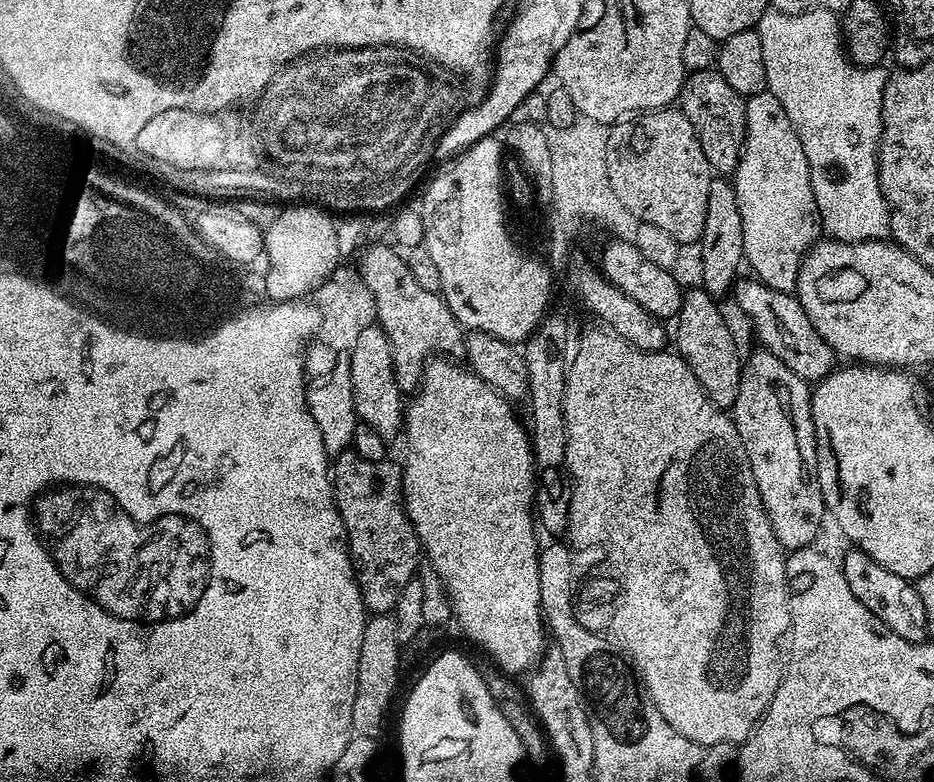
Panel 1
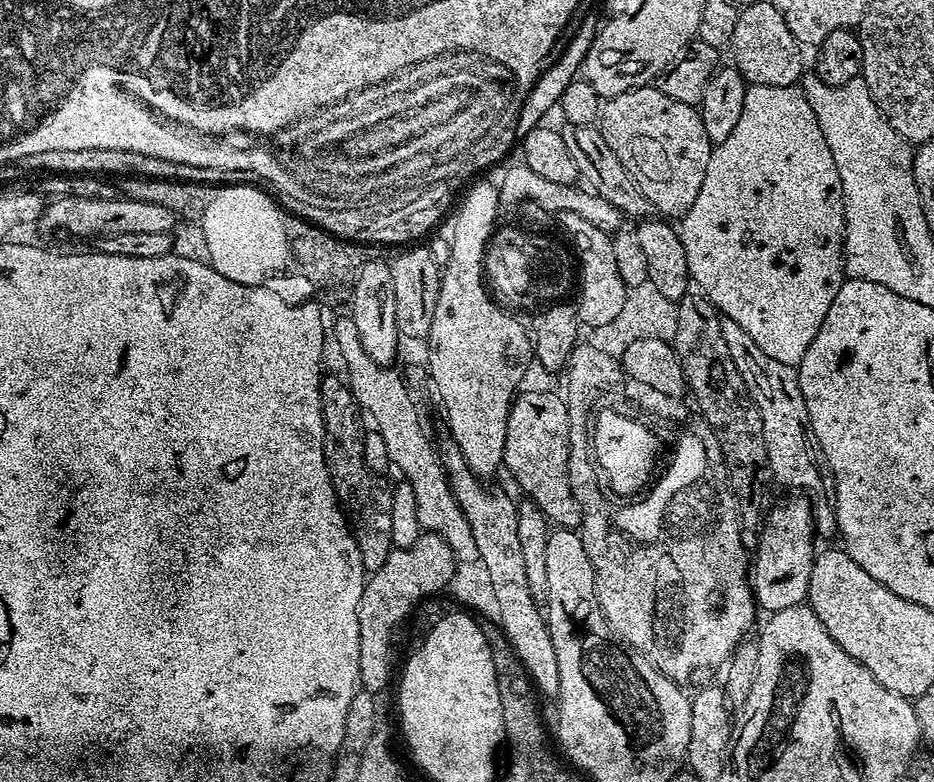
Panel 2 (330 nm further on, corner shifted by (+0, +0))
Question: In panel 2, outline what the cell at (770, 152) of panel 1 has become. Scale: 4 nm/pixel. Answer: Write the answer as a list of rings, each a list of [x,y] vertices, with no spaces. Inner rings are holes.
[[[754,84],[749,87],[744,105],[740,107],[738,126],[726,138],[726,142],[715,145],[710,158],[710,166],[706,166],[706,178],[702,178],[702,190],[698,190],[698,198],[694,198],[694,206],[679,221],[678,231],[680,241],[686,250],[686,262],[688,263],[688,275],[693,281],[701,284],[713,305],[727,319],[738,322],[770,354],[770,358],[778,358],[778,362],[786,362],[793,366],[799,366],[810,342],[818,334],[822,322],[826,318],[826,310],[830,310],[830,302],[838,294],[841,284],[846,279],[844,270],[844,195],[840,193],[840,179],[838,168],[834,166],[834,158],[824,141],[822,130],[816,121],[812,107],[808,105],[808,99],[799,87],[783,88],[782,86],[762,86]]]

